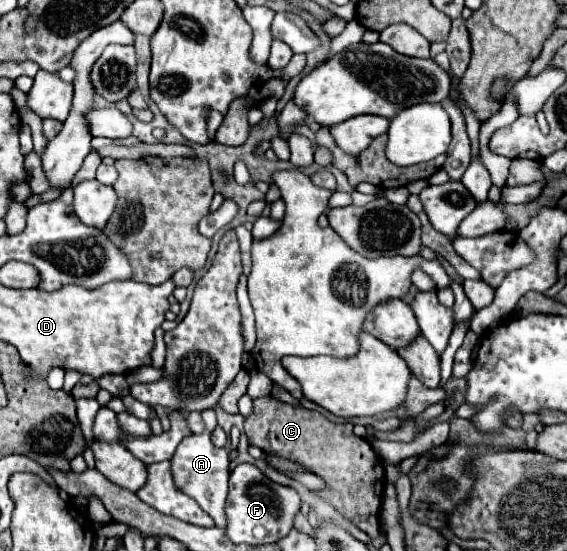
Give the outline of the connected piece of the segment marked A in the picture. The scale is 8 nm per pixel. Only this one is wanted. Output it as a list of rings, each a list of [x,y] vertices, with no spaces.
[[[205,410],[203,414],[205,430],[201,434],[187,436],[179,448],[175,450],[175,456],[171,458],[171,472],[177,488],[197,500],[197,504],[209,512],[209,516],[215,520],[219,528],[223,528],[223,502],[227,498],[227,478],[229,478],[229,466],[227,466],[227,450],[215,448],[211,442],[211,432],[217,426],[215,410]]]

